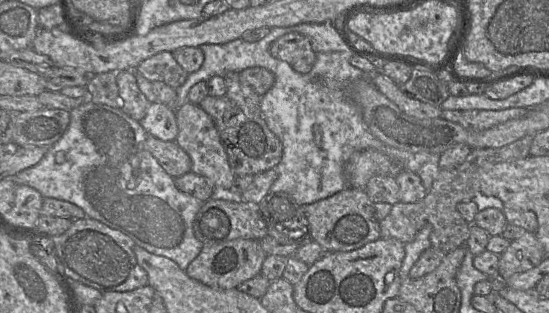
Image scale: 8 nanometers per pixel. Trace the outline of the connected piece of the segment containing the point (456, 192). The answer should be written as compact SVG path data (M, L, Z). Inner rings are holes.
M525 136L511 144L499 148L474 148L471 149L465 162L451 170L440 169L431 189L426 196L415 203L401 201L392 205L388 216L380 221L381 238L395 238L406 244L414 240L417 233L426 224L432 225L430 234L431 247L447 254L461 246L466 246L470 235L470 225L457 211L457 204L471 201L480 195L478 182L478 169L484 164L524 159L530 155L533 136Z

